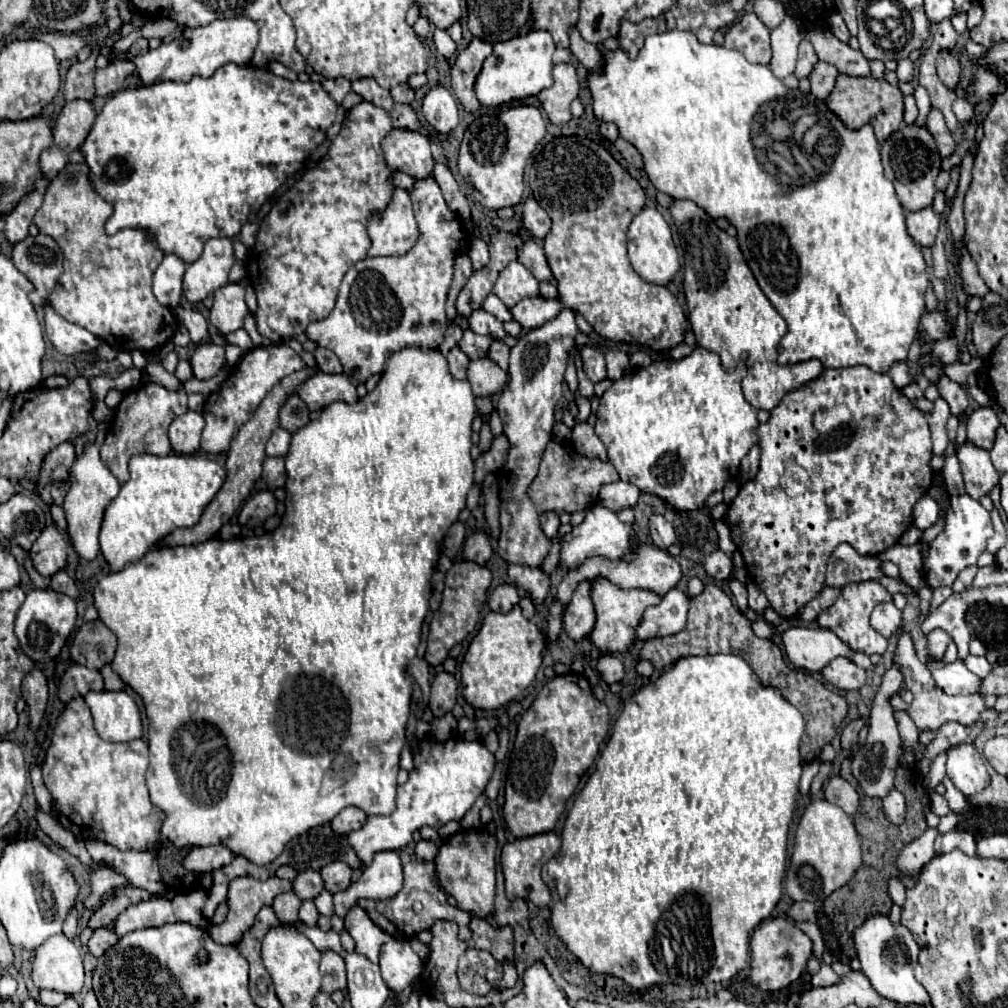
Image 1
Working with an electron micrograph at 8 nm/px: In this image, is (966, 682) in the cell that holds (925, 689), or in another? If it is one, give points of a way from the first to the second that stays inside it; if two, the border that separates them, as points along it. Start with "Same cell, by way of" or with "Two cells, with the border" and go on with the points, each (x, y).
Two cells, with the border (925, 662), (925, 666), (932, 674), (936, 687), (939, 687), (944, 693), (948, 695), (979, 693)

